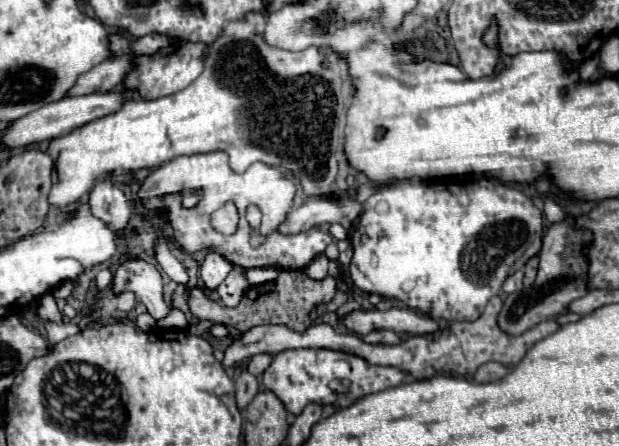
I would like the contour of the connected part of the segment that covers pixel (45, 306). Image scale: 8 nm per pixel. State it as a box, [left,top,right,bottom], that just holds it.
[38,293,62,323]

